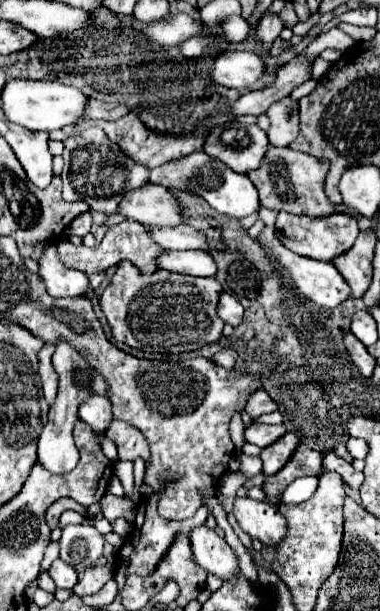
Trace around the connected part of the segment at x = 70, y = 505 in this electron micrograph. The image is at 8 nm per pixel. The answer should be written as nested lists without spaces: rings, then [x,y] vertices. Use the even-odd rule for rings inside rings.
[[[61,497],[61,499],[57,499],[57,501],[49,507],[49,511],[47,511],[47,525],[49,525],[51,529],[55,529],[57,523],[59,523],[61,513],[67,511],[67,509],[73,509],[73,511],[77,511],[77,513],[81,513],[81,515],[87,515],[87,507],[83,507],[81,503],[73,501],[73,499],[69,499],[69,497]]]

